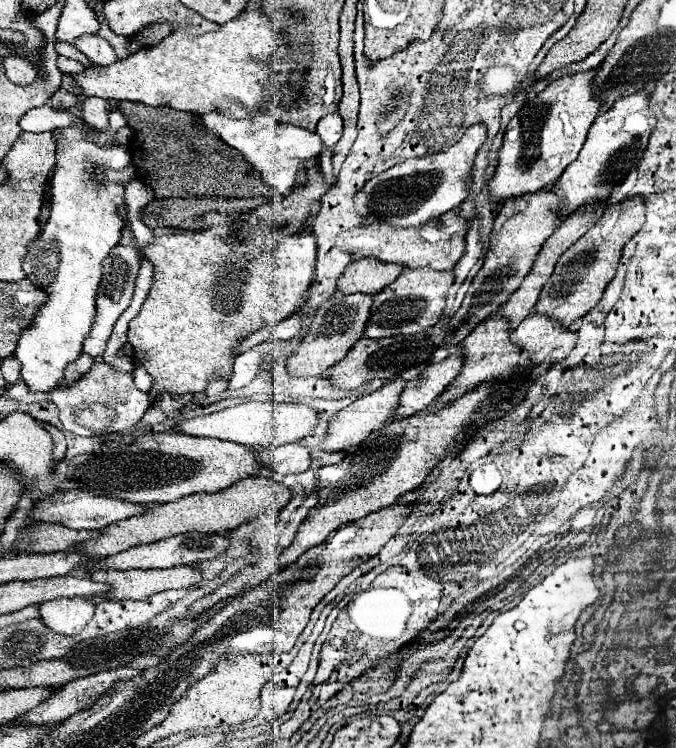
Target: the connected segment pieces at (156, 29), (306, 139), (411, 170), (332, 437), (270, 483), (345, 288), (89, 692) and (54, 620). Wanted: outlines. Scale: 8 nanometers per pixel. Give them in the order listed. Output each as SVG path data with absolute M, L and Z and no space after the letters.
M155 24L151 28L145 28L143 32L139 32L137 36L133 36L129 40L129 52L137 52L139 48L145 48L145 46L153 46L157 42L161 42L165 36L171 34L171 28L167 24Z
M213 110L205 114L205 128L219 136L227 146L241 152L245 160L249 160L249 164L263 174L263 180L283 196L295 188L297 174L305 172L305 176L309 176L311 170L321 164L321 156L327 152L327 146L317 134L291 124L281 124L263 112L251 112L251 118L237 120L225 110Z
M473 124L467 128L463 138L453 144L449 150L405 160L385 172L381 172L377 178L369 180L365 188L355 196L355 206L365 216L377 216L379 222L387 222L389 226L421 226L423 222L439 216L441 212L449 212L463 204L463 200L469 194L469 186L473 180L473 164L477 150L487 140L487 126L485 124Z
M391 380L387 382L383 388L357 398L353 404L349 404L347 408L343 408L331 422L329 422L329 430L327 430L327 440L323 442L325 450L345 450L349 446L359 446L373 430L379 430L387 420L395 418L395 410L399 404L399 396L405 388L405 380Z
M251 476L251 478L239 480L237 484L225 488L221 492L185 496L185 498L169 502L169 504L157 504L141 516L133 516L131 520L119 520L117 524L107 526L105 530L101 530L101 536L97 540L89 540L75 548L89 552L91 558L101 558L101 556L111 556L111 554L129 550L133 546L159 542L159 540L165 540L165 538L177 536L177 534L185 534L185 532L229 534L233 528L253 522L263 512L269 512L271 516L279 518L281 510L289 504L289 500L293 496L295 496L293 488L287 488L281 482L275 482L273 478Z
M357 258L339 278L337 288L343 294L353 294L353 292L377 294L383 288L387 288L393 280L397 280L403 268L405 266L401 264L385 264L373 258Z
M117 668L117 670L109 670L109 672L97 672L93 676L85 676L85 678L77 678L65 686L61 686L51 698L47 698L43 704L39 704L37 708L33 708L31 712L27 712L25 716L21 716L21 720L25 720L25 724L57 724L57 720L67 720L69 716L93 706L93 702L97 702L107 690L113 688L113 684L121 682L121 680L131 680L135 676L139 676L141 670L137 668Z
M71 596L61 600L49 600L39 606L41 620L47 628L59 634L75 636L93 618L95 604L83 596Z

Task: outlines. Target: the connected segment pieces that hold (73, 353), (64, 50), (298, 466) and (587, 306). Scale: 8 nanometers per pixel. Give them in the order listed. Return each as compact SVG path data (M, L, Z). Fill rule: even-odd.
M69 126L69 128L55 128L55 168L51 178L51 196L49 196L49 220L39 236L29 244L27 256L23 262L23 270L27 278L45 288L49 294L49 302L39 310L33 326L25 330L19 338L15 356L21 362L21 380L27 384L31 392L49 392L57 388L65 378L65 366L81 356L81 344L89 336L95 318L95 294L101 282L101 268L103 260L107 258L109 250L119 244L123 216L117 208L124 203L125 186L113 180L107 180L107 170L121 170L129 166L131 154L127 148L105 148L93 140L89 140L87 128Z
M55 42L55 50L57 50L61 56L65 56L65 58L73 58L73 60L81 62L86 69L100 67L99 65L95 64L95 62L89 62L89 58L87 58L85 54L81 54L81 52L79 52L75 46L71 46L71 44Z
M285 444L279 448L257 448L262 467L277 468L277 478L305 472L311 466L311 450L301 444Z
M633 196L607 206L605 214L597 220L597 224L593 224L587 230L587 234L583 234L573 244L573 248L569 248L557 262L553 276L547 280L545 288L541 290L537 312L541 314L545 312L551 318L561 320L563 324L573 324L575 320L583 318L603 298L605 288L617 274L623 246L641 230L643 224L645 224L645 206L641 196Z

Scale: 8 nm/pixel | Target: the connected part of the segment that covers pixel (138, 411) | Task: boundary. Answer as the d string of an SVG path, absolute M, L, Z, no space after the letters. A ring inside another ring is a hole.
M95 362L93 368L81 380L77 380L77 384L61 386L49 392L47 400L51 400L59 408L59 420L63 428L79 436L105 436L129 430L153 404L147 392L135 388L131 374L115 372L105 362Z

